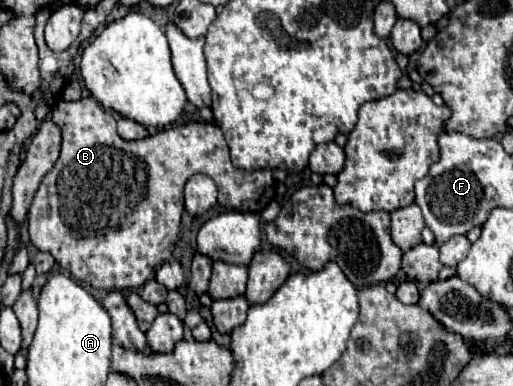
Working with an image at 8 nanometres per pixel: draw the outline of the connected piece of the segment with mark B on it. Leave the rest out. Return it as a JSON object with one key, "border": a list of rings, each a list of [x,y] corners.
{"border":[[[81,98],[81,100],[75,100],[75,102],[59,102],[55,108],[53,108],[53,122],[61,128],[63,132],[63,146],[61,146],[61,156],[59,160],[55,162],[55,166],[45,174],[45,178],[41,180],[41,186],[33,198],[33,204],[29,208],[29,214],[27,214],[27,222],[29,222],[29,236],[31,236],[31,242],[33,246],[37,246],[39,250],[43,252],[49,252],[57,264],[63,268],[63,270],[69,270],[73,274],[73,278],[85,282],[85,284],[91,284],[93,288],[99,288],[99,290],[131,290],[131,288],[139,288],[143,286],[143,282],[147,282],[149,278],[153,278],[155,270],[171,258],[175,246],[177,246],[177,240],[179,240],[179,224],[181,224],[181,218],[175,218],[175,222],[171,222],[171,192],[179,192],[183,190],[185,182],[189,176],[197,174],[197,172],[203,172],[207,176],[213,178],[215,186],[217,186],[217,202],[219,206],[227,208],[227,210],[237,210],[237,212],[261,212],[269,200],[273,200],[275,196],[275,182],[273,182],[273,174],[271,170],[257,170],[257,172],[245,172],[245,170],[239,170],[231,164],[229,160],[229,150],[227,150],[227,142],[223,138],[223,132],[217,124],[205,124],[205,122],[189,122],[185,126],[175,126],[175,128],[167,128],[167,130],[161,130],[153,136],[147,136],[139,142],[127,142],[123,138],[119,138],[117,130],[115,130],[115,120],[113,120],[113,114],[111,112],[105,112],[105,108],[93,98]]]}

